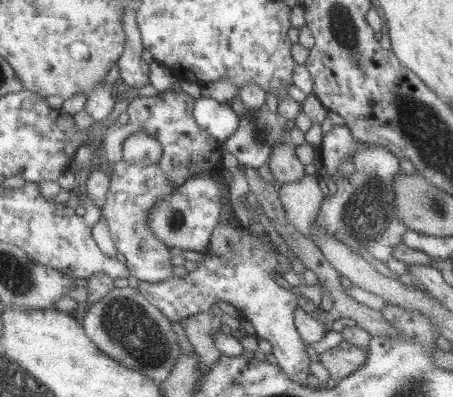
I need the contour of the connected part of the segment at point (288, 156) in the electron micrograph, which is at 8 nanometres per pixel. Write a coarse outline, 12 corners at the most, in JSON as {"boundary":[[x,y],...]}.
{"boundary":[[289,142],[278,145],[269,162],[282,185],[306,176]]}

